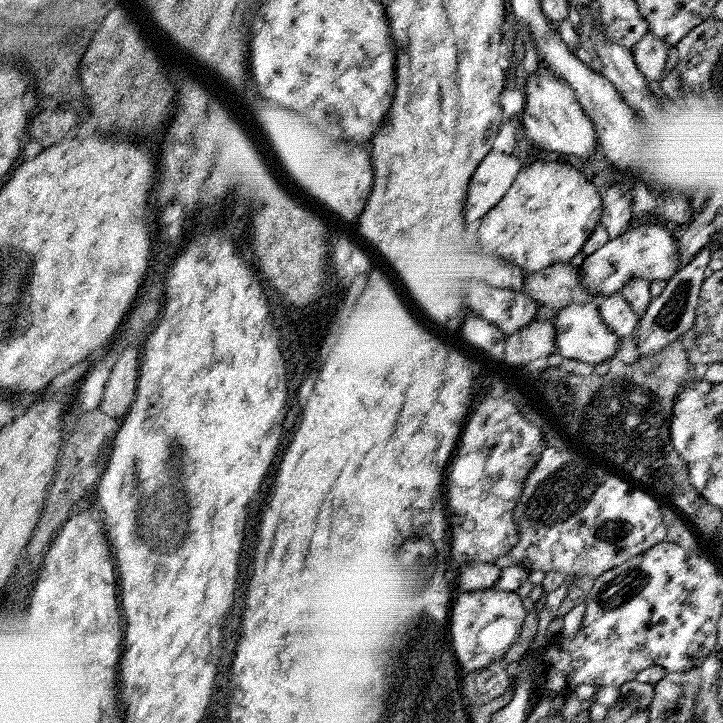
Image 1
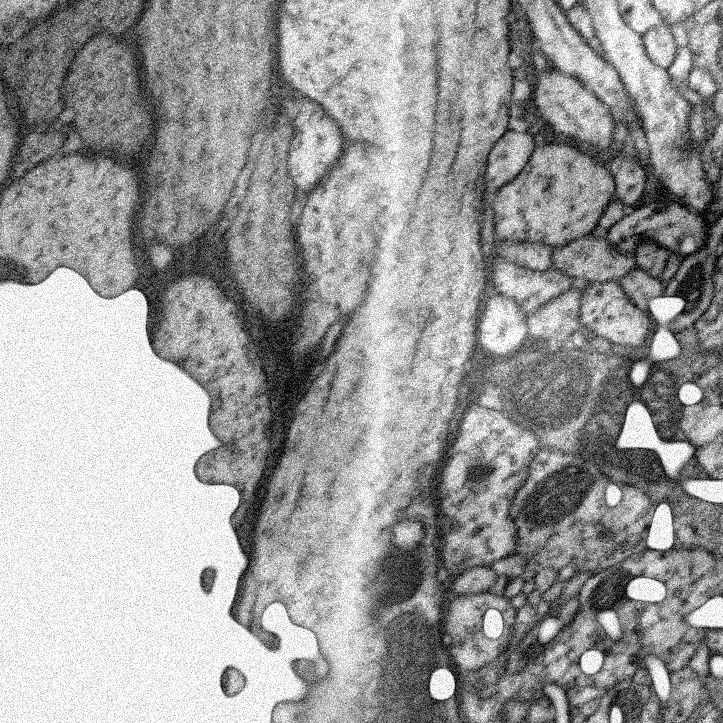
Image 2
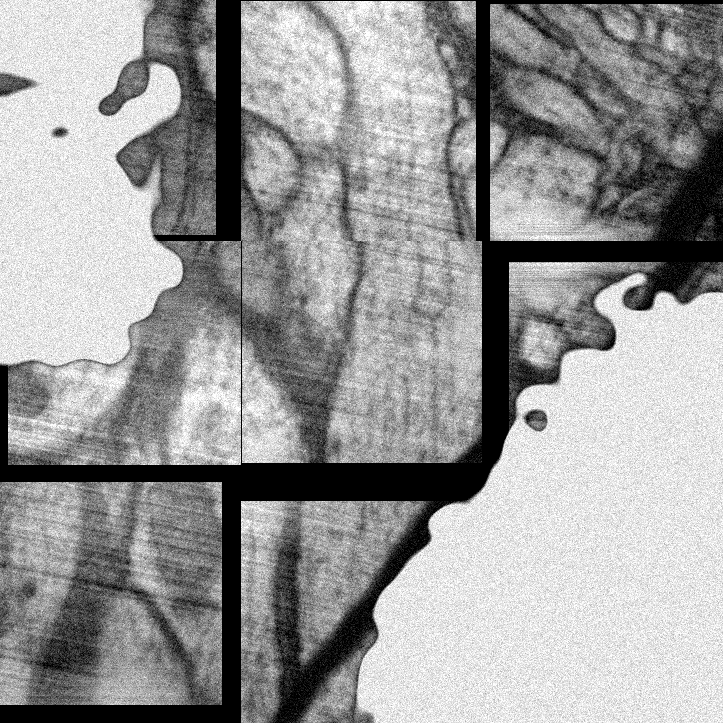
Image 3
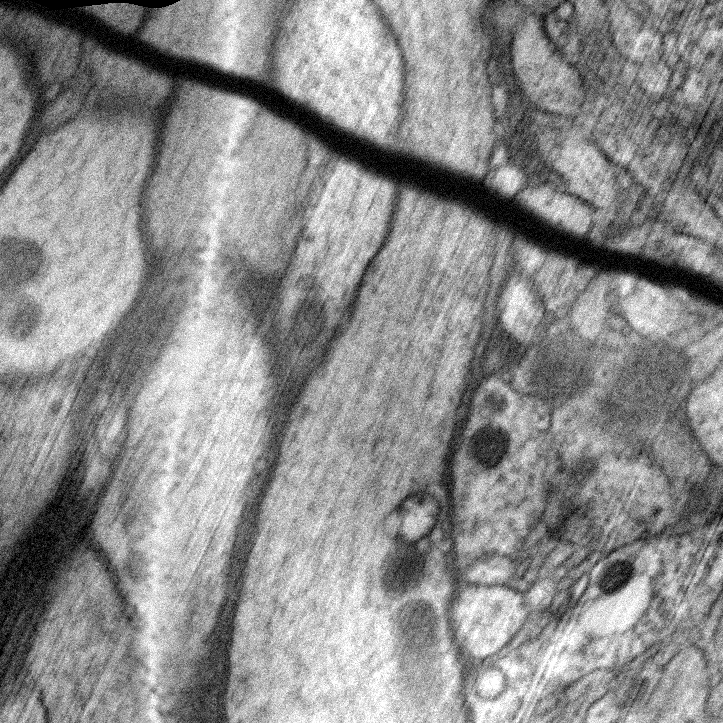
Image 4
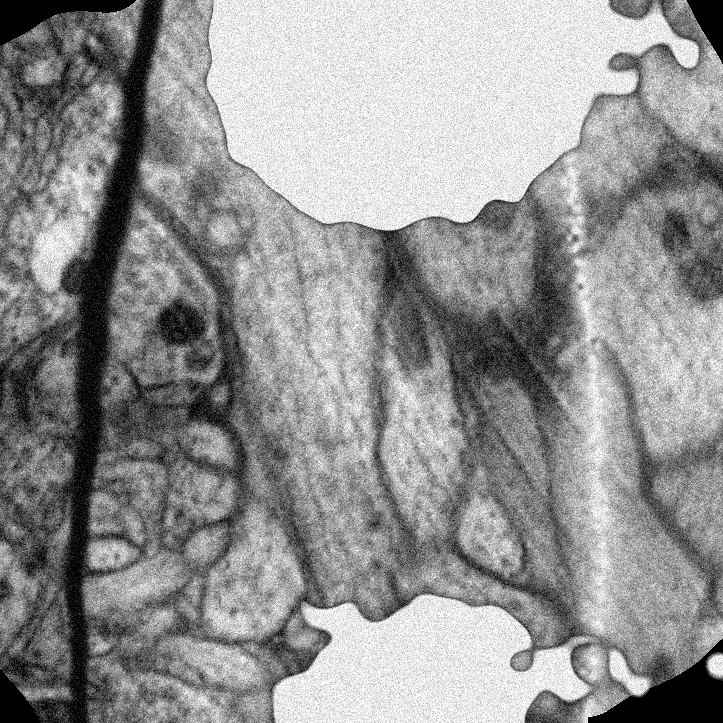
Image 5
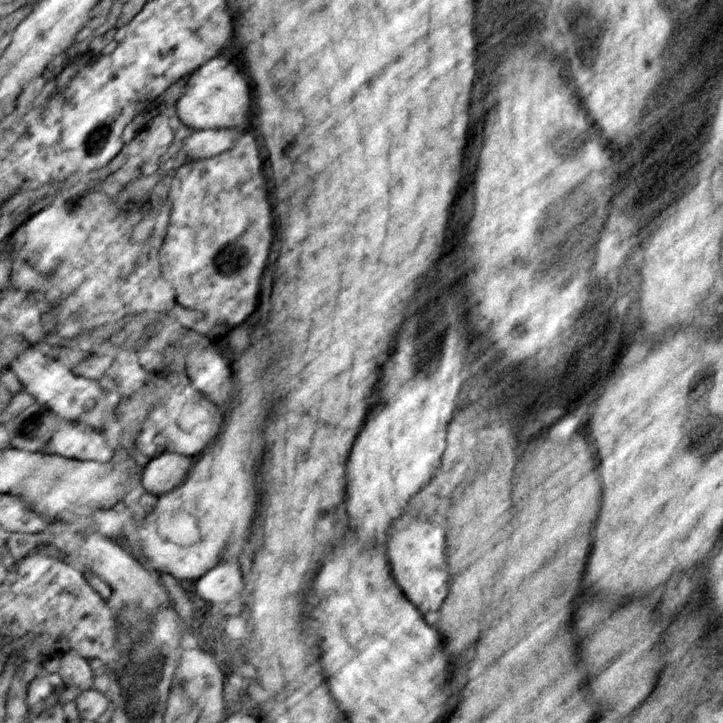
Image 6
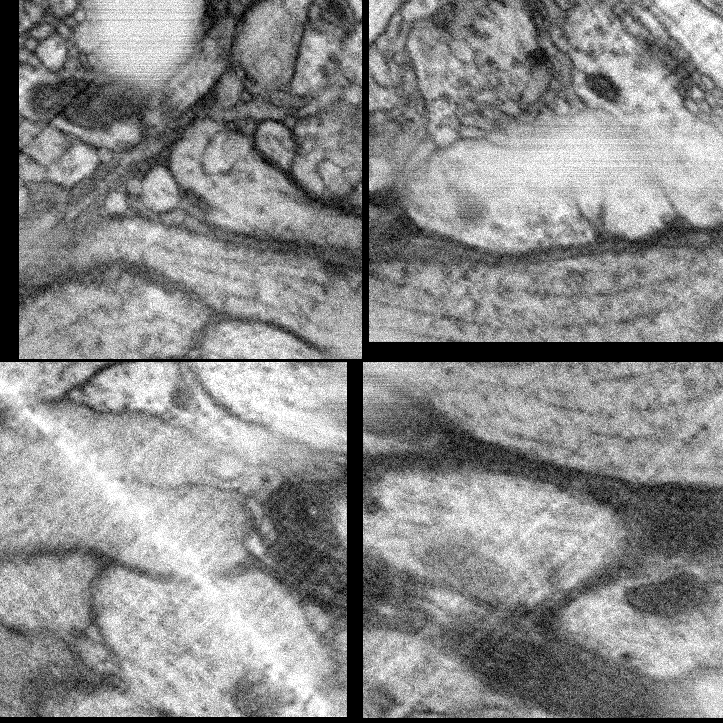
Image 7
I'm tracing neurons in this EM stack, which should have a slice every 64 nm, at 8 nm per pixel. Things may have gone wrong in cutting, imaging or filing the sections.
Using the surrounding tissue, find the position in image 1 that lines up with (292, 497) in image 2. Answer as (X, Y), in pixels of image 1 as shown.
(304, 476)

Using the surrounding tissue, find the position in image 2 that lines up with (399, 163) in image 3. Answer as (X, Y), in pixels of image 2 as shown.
(441, 159)

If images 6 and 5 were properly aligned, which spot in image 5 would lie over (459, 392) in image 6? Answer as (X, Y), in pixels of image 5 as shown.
(453, 361)

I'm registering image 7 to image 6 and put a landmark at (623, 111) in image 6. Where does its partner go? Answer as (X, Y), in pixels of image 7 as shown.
(579, 627)

